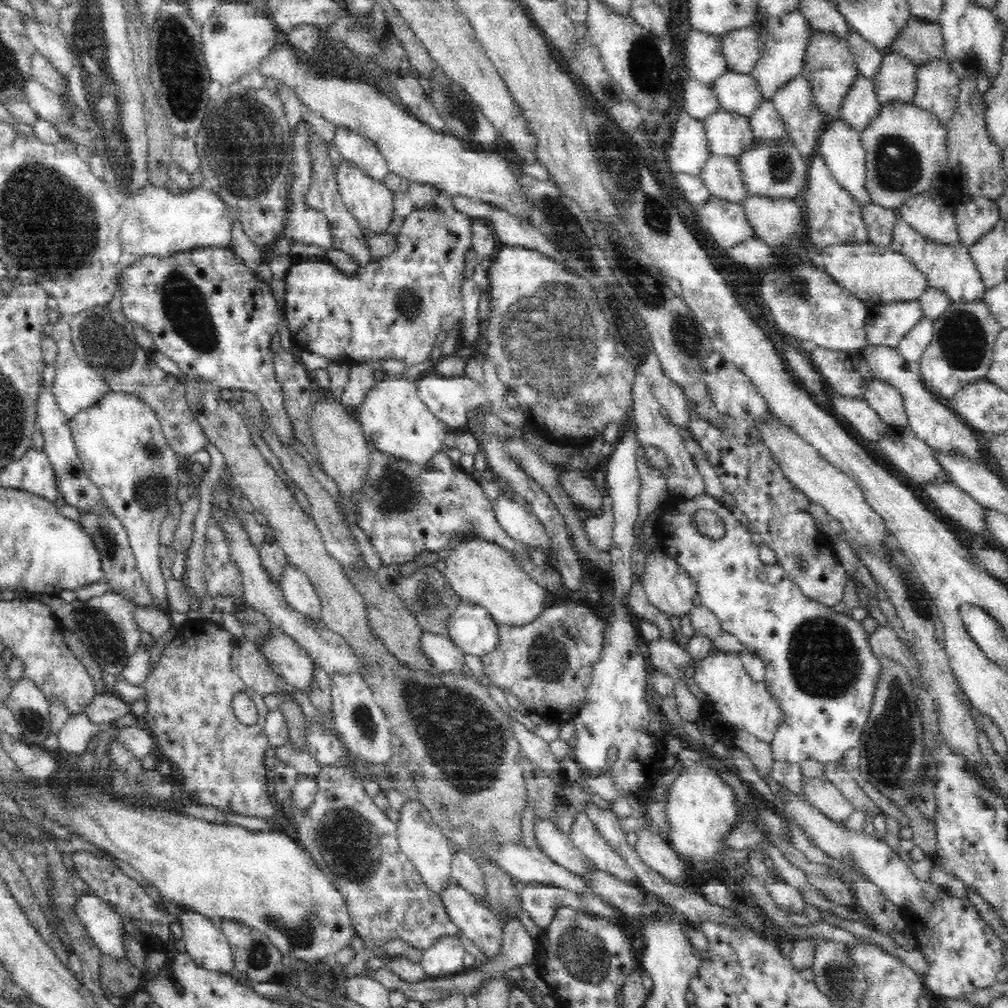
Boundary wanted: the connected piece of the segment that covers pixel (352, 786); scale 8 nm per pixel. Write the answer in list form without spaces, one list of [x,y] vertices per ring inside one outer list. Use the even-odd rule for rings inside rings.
[[[328,767],[321,768],[315,781],[317,792],[314,804],[298,824],[300,845],[314,859],[319,870],[332,881],[336,890],[341,892],[355,935],[362,940],[366,950],[374,952],[370,959],[385,959],[388,944],[402,943],[425,951],[440,936],[458,934],[458,927],[450,918],[442,899],[426,889],[416,867],[401,851],[397,824],[390,821],[385,810],[365,794],[361,782],[348,773]]]

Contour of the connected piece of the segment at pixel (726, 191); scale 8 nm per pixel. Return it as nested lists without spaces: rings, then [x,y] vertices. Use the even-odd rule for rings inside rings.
[[[708,153],[704,165],[696,176],[709,193],[716,194],[727,201],[737,202],[741,197],[748,195],[741,187],[736,164],[730,155]]]

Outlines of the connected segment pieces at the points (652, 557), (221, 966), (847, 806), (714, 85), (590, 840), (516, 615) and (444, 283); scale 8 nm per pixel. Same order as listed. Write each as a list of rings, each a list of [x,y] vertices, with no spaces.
[[[656,547],[646,555],[645,571],[641,583],[648,600],[658,611],[678,618],[691,614],[696,598],[696,583],[676,564],[670,555]]]
[[[180,907],[178,920],[183,928],[188,953],[201,967],[228,974],[235,967],[234,955],[215,919]]]
[[[806,778],[805,786],[810,800],[816,805],[816,809],[822,812],[828,819],[848,827],[848,820],[854,812],[852,804],[836,787],[826,778]]]
[[[724,71],[709,83],[719,108],[746,115],[760,104],[760,95],[748,73]]]
[[[584,808],[573,814],[570,830],[566,835],[572,846],[592,859],[599,870],[610,872],[628,883],[637,883],[636,869],[619,853],[619,849],[614,848],[603,837]]]
[[[484,539],[462,540],[449,551],[444,576],[462,599],[477,603],[496,624],[523,627],[539,618],[546,608],[546,591],[536,584],[501,546]]]
[[[436,189],[433,196],[433,202],[426,207],[416,207],[412,210],[411,214],[408,214],[404,220],[402,220],[402,226],[400,230],[393,235],[395,241],[395,248],[382,260],[376,263],[368,263],[361,266],[358,274],[353,277],[346,276],[340,269],[332,265],[331,262],[316,256],[306,257],[293,257],[292,264],[286,276],[285,281],[285,306],[284,311],[286,314],[286,322],[288,322],[288,330],[290,331],[290,339],[294,346],[308,350],[308,352],[314,352],[318,356],[324,356],[329,362],[336,362],[336,364],[354,363],[359,360],[367,360],[374,358],[384,359],[396,359],[405,367],[412,368],[412,366],[418,366],[418,364],[424,364],[426,360],[429,360],[430,352],[433,348],[433,342],[438,336],[442,336],[444,340],[450,338],[450,334],[456,334],[460,336],[458,348],[455,350],[455,354],[460,356],[462,362],[466,363],[467,359],[472,357],[472,342],[466,340],[463,335],[464,328],[467,327],[468,310],[464,306],[463,294],[461,291],[461,280],[464,273],[464,260],[465,252],[468,252],[468,246],[471,244],[472,234],[470,227],[468,227],[469,217],[457,212],[453,208],[453,198],[450,198],[444,191]]]

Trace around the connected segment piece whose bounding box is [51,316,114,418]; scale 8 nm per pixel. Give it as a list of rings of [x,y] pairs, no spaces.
[[[61,316],[60,320],[54,324],[51,337],[59,346],[58,358],[54,362],[56,375],[53,381],[52,393],[66,416],[72,418],[77,412],[85,411],[94,407],[95,404],[103,402],[114,391],[114,388],[111,387],[103,373],[98,372],[95,368],[80,360],[74,352],[67,316]]]

